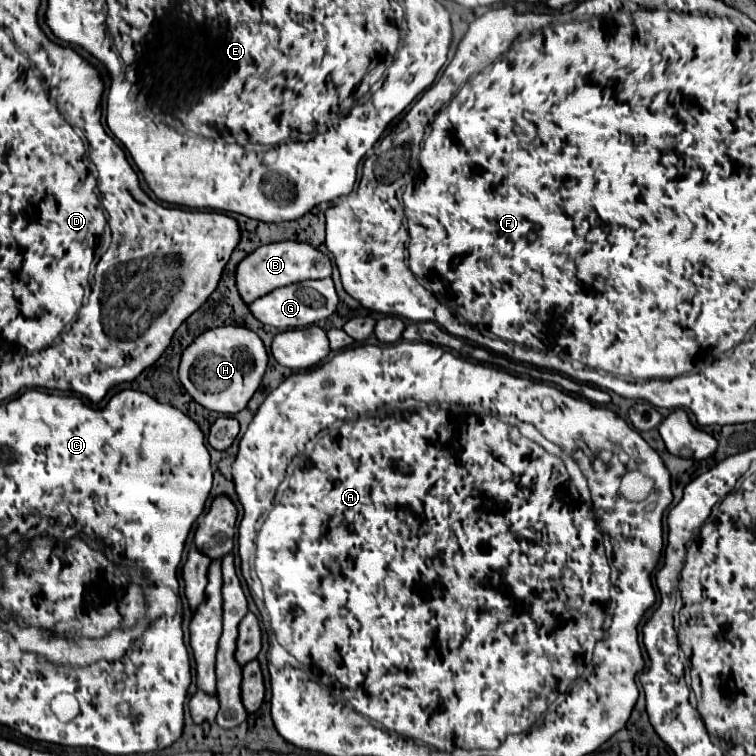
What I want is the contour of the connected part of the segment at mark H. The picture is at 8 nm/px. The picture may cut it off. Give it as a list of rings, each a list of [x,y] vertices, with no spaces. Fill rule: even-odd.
[[[224,325],[208,329],[194,339],[190,347],[184,349],[180,361],[180,381],[184,389],[210,411],[224,415],[234,415],[246,407],[256,389],[262,383],[262,377],[268,367],[268,351],[262,339],[240,325]]]

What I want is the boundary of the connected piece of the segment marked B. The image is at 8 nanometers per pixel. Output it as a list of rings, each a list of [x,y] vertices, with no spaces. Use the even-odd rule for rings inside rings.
[[[280,241],[280,243],[270,243],[252,251],[236,269],[236,285],[242,299],[246,303],[252,303],[278,287],[286,287],[306,279],[326,279],[330,277],[330,273],[332,273],[332,263],[328,255],[324,255],[322,251],[314,249],[308,243]]]

